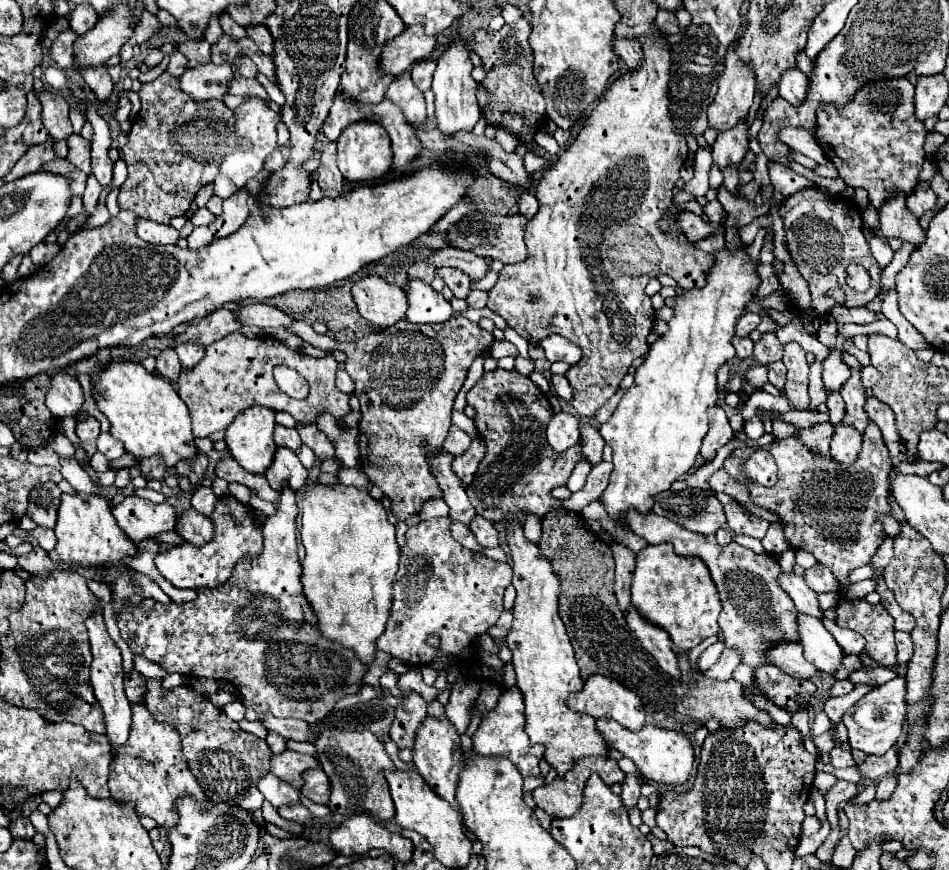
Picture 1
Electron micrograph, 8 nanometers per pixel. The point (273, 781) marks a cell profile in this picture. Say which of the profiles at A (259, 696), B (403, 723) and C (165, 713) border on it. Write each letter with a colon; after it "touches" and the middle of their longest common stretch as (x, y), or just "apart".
A: apart
B: apart
C: touches (258, 788)

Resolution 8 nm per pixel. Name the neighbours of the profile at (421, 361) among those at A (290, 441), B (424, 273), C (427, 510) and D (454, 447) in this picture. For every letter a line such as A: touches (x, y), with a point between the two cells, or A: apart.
A: apart
B: apart
C: touches (427, 500)
D: touches (447, 436)

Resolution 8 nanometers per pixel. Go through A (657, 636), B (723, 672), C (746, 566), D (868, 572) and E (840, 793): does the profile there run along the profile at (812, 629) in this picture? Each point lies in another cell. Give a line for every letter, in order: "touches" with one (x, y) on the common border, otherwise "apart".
A: apart
B: apart
C: touches (797, 627)
D: apart
E: apart

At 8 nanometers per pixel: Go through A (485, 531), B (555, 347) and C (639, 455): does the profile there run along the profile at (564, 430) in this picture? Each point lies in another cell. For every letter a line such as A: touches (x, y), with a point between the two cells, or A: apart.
A: apart
B: apart
C: apart

